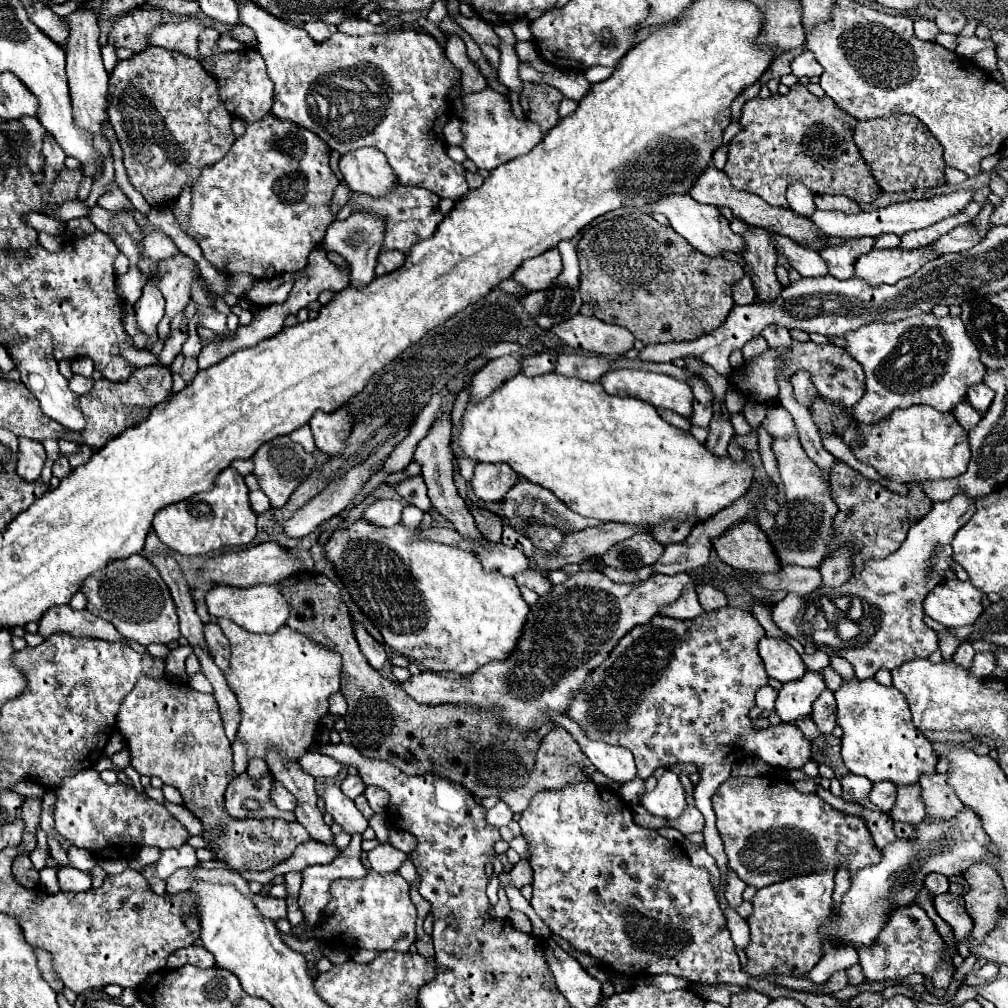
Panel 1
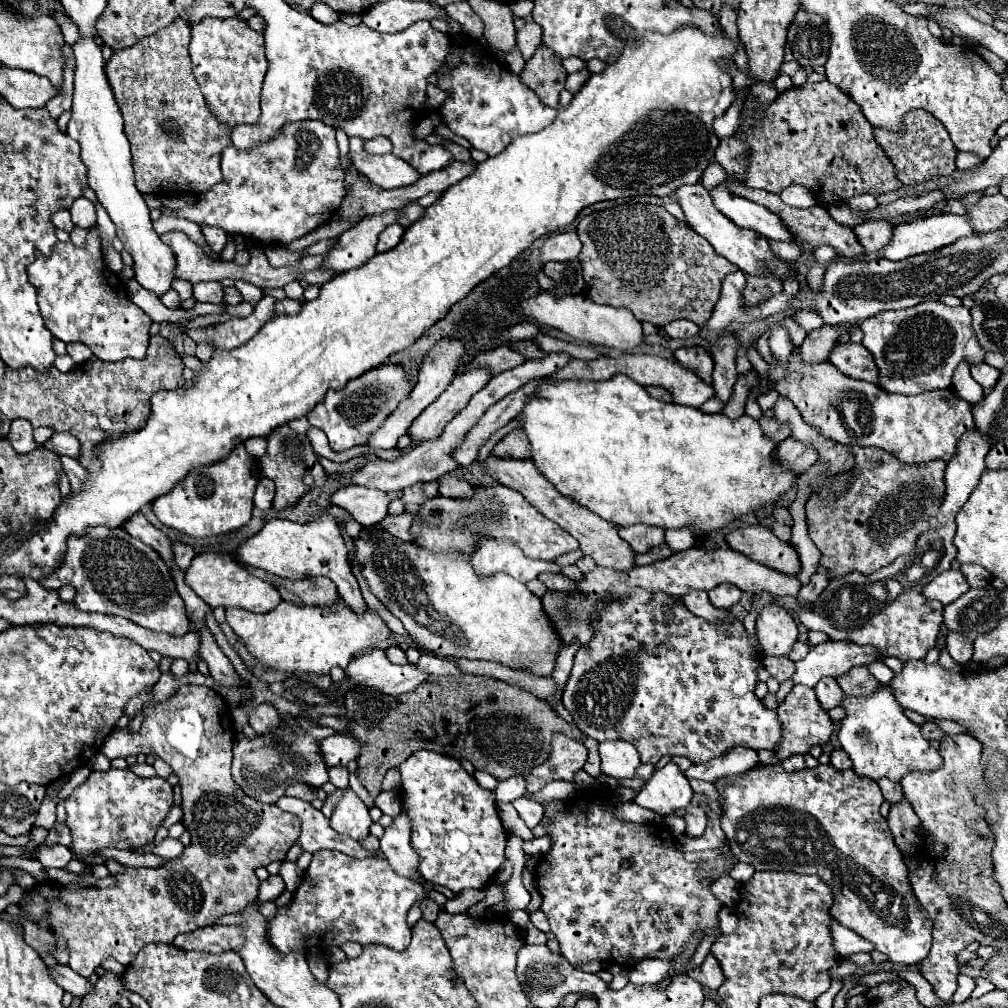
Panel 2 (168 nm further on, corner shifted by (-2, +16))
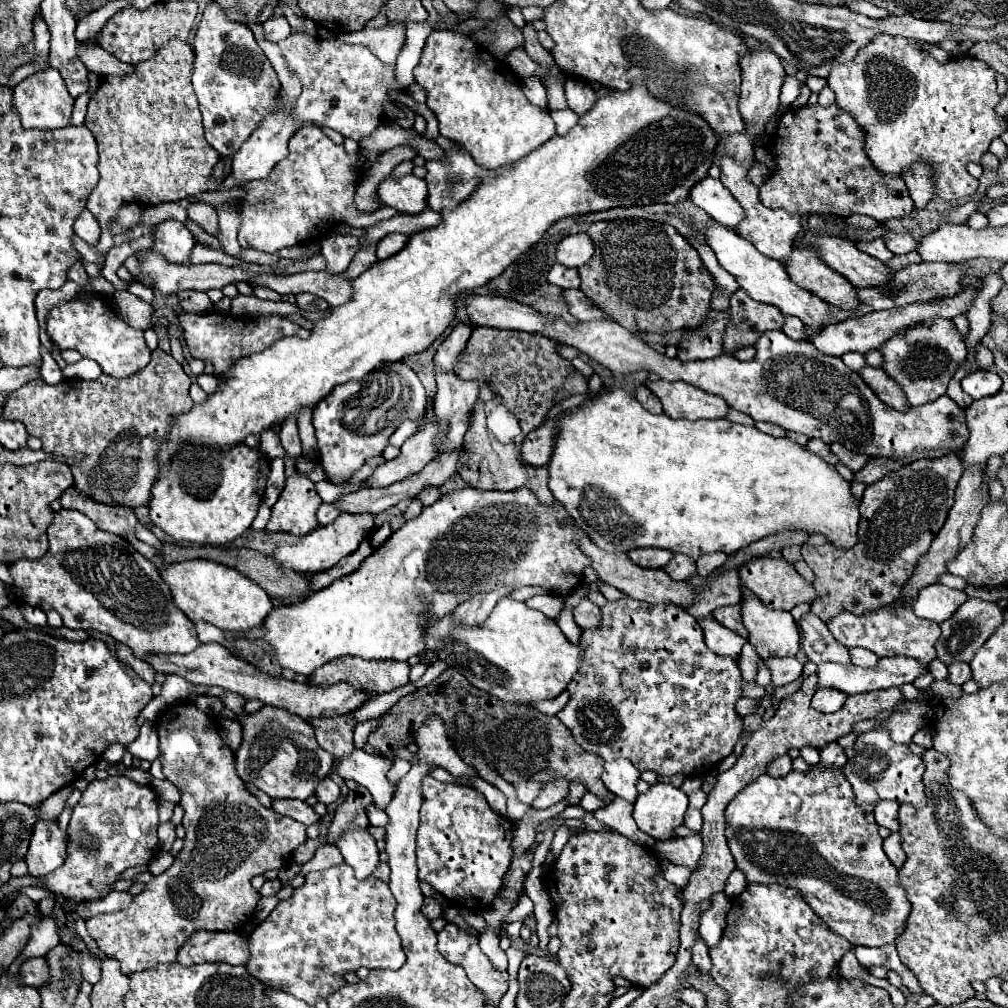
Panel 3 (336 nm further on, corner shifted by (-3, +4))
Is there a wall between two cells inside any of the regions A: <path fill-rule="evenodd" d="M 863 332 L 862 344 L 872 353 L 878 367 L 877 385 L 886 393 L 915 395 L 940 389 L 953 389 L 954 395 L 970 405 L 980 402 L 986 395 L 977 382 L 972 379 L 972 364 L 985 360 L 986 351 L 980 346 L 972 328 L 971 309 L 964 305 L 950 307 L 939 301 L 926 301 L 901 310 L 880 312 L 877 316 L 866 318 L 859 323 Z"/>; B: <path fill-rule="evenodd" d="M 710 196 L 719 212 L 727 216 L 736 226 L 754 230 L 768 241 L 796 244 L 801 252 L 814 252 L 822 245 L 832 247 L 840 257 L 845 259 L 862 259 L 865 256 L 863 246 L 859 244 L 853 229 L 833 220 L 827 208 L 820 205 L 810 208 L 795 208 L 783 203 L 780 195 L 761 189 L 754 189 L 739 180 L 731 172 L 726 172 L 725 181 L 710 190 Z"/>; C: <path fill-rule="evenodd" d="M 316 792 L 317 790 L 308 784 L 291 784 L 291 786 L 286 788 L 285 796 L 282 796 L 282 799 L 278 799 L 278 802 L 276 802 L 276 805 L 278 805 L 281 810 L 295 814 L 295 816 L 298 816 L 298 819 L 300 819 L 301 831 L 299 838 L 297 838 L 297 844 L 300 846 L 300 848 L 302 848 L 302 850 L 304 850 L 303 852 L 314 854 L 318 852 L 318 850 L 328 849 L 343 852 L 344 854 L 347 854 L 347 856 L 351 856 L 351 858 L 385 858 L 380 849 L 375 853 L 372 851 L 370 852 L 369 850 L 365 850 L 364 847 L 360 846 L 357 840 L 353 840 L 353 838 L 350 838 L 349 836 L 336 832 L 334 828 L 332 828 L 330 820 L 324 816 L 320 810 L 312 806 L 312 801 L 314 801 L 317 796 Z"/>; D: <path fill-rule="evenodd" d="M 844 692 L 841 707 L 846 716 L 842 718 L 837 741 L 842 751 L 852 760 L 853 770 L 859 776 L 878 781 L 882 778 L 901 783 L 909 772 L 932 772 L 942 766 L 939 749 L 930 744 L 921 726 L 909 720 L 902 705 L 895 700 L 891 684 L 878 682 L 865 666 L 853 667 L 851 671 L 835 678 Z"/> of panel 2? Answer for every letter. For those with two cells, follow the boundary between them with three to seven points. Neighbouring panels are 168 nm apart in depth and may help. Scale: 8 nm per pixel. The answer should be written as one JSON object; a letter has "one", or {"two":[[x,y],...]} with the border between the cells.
{"A":{"two":[[971,364],[965,360],[955,369],[951,375],[951,388]]},"B":{"two":[[725,181],[726,186],[735,195],[763,205],[773,212],[798,240],[813,249]]},"C":{"two":[[285,795],[298,797],[311,803]]},"D":{"two":[[878,682],[877,686],[868,694],[844,695]]}}

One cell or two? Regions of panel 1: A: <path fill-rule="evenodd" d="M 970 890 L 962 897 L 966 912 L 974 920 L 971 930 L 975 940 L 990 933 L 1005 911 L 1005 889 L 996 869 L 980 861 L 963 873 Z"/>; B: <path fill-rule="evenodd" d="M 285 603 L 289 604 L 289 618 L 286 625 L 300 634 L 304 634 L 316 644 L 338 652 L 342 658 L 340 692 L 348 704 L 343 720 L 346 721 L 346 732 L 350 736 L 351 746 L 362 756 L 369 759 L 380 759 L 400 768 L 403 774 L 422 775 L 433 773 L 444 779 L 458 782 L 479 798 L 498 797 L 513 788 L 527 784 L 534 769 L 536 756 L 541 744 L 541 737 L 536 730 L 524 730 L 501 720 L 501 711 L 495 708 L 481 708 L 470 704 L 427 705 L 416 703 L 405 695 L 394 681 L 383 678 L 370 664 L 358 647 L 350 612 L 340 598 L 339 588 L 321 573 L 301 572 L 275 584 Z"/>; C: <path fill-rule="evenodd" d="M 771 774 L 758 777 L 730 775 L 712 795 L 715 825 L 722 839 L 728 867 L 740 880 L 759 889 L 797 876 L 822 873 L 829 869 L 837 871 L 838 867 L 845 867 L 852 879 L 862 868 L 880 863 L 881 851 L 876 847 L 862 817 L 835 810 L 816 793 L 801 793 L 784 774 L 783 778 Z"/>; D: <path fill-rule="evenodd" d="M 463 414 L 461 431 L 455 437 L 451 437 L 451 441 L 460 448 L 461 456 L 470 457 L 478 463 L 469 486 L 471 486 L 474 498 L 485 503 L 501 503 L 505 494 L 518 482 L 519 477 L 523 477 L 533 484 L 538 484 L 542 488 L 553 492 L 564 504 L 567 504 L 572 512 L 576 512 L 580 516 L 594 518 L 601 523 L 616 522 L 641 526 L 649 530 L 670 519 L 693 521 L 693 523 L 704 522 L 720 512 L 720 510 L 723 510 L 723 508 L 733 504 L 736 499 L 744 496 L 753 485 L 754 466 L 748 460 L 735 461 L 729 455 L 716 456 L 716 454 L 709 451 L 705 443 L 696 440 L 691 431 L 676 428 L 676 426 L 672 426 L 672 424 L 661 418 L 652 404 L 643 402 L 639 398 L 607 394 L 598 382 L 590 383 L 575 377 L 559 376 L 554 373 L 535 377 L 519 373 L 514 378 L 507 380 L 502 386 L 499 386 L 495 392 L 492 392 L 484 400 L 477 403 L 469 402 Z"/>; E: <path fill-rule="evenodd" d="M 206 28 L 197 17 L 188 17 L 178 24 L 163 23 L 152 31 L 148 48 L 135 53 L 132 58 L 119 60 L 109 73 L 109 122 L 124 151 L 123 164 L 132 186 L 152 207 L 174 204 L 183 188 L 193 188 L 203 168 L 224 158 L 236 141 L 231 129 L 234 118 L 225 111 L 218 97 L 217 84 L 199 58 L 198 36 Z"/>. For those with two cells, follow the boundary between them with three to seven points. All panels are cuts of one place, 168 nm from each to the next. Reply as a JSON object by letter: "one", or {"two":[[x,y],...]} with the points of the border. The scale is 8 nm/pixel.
{"A":"one","B":"one","C":"one","D":{"two":[[478,463],[504,461],[519,476]]},"E":{"two":[[151,45],[160,45],[167,49],[180,51],[200,61]]}}

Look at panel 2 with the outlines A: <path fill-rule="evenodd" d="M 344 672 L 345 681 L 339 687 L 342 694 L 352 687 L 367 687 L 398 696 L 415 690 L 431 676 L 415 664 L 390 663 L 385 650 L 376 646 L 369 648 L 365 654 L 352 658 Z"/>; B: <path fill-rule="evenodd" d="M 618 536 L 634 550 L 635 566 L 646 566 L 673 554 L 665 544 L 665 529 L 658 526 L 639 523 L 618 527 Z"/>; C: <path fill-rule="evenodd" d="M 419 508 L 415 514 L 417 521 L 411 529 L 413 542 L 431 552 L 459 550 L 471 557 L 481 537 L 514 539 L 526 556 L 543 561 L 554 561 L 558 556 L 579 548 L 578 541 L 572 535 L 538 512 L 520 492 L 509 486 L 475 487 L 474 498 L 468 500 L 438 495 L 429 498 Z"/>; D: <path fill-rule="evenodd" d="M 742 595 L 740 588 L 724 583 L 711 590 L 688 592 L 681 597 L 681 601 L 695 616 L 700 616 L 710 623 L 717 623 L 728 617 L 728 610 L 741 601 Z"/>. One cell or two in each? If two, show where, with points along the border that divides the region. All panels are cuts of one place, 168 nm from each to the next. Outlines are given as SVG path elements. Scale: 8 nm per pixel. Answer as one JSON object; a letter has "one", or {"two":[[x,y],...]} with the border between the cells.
{"A":"one","B":{"two":[[664,543],[655,545],[647,551],[635,553]]},"C":"one","D":{"two":[[707,591],[707,598],[714,606],[727,610]]}}

